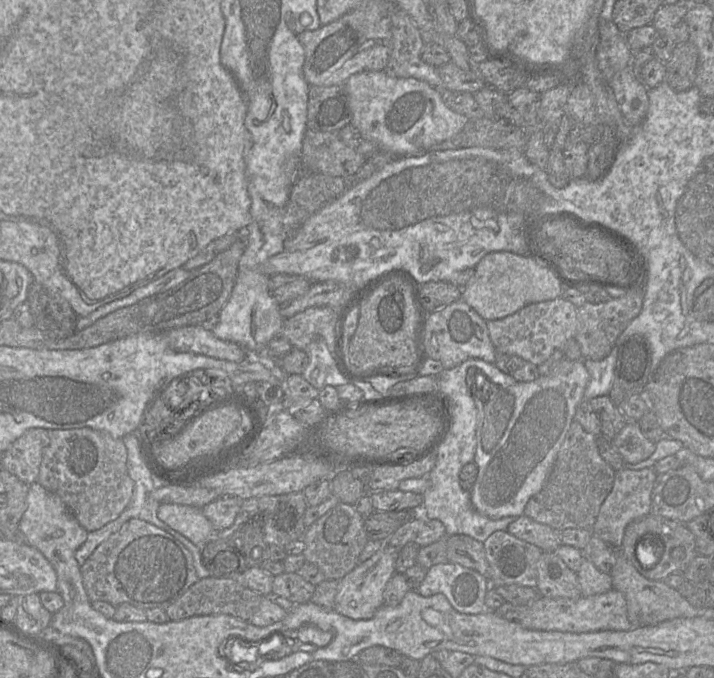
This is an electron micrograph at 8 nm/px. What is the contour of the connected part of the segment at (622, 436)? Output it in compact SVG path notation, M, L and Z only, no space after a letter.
M627 421L624 427L612 439L617 451L625 462L638 463L650 457L656 443L650 441L641 431L637 421Z

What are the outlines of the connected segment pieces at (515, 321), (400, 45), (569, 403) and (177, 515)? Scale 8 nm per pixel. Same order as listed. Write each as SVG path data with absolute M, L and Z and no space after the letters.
M558 297L529 304L514 314L486 323L491 342L497 352L518 356L539 366L556 350L563 350L565 343L575 337L577 310L578 308L573 303Z
M395 9L391 19L393 48L385 72L394 78L415 78L432 87L444 90L438 68L421 58L426 38L411 17L401 9Z
M568 358L556 363L548 375L552 379L548 389L552 390L544 390L544 394L517 390L520 403L515 407L500 441L489 452L483 449L481 439L486 393L481 392L480 384L472 384L477 407L476 452L473 462L477 465L478 472L470 490L470 498L473 507L490 519L523 515L528 500L543 488L590 379L583 360Z
M162 503L158 509L159 518L202 548L208 541L217 538L211 522L198 507Z

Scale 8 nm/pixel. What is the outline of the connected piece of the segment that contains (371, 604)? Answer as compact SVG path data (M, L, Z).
M385 544L371 558L363 563L358 563L351 572L339 580L334 610L353 620L371 619L376 611L384 605L384 591L395 574L397 552Z

